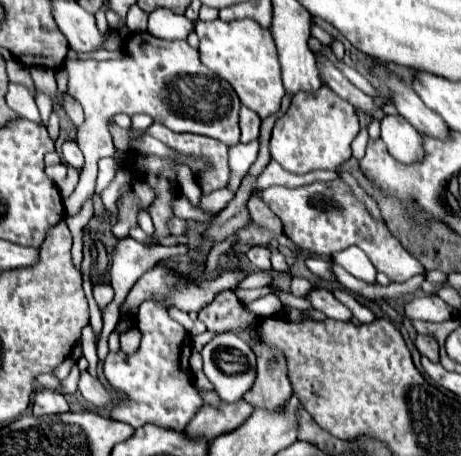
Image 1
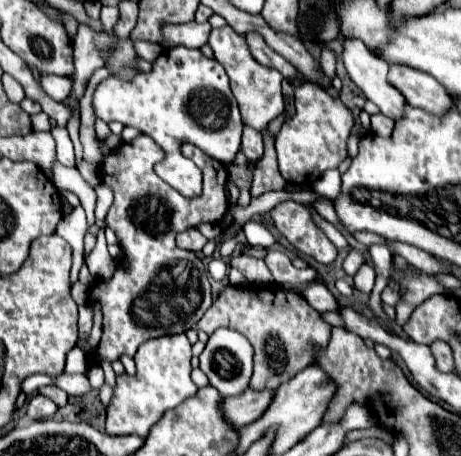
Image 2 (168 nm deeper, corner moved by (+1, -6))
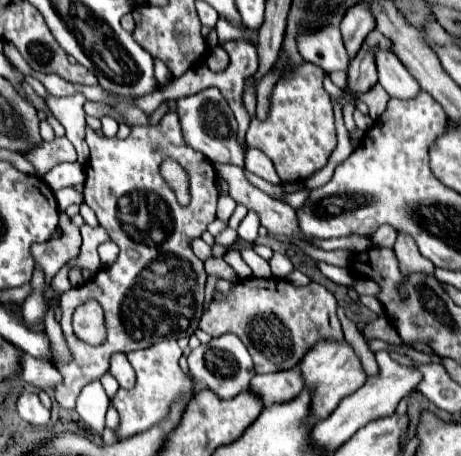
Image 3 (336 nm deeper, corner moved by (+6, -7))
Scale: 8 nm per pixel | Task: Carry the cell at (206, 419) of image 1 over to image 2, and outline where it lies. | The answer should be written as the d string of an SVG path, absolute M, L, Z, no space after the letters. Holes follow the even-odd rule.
M247 388L239 396L225 398L221 408L223 408L225 418L229 422L233 422L237 428L243 428L243 426L255 422L257 418L261 418L265 414L265 410L269 408L273 396L275 396L275 390Z

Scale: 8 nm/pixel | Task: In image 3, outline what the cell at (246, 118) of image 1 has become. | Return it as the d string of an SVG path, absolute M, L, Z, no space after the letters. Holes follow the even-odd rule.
M246 147L246 159L244 159L244 169L248 169L250 173L274 183L274 185L280 185L280 177L276 175L274 171L274 165L272 161L256 147Z

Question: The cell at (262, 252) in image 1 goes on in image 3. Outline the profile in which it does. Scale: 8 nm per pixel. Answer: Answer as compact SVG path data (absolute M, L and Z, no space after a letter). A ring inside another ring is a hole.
M210 257L210 259L204 261L204 265L206 265L206 273L208 273L208 275L216 275L216 277L226 279L226 281L238 279L236 271L234 271L224 259L214 259L214 257Z

